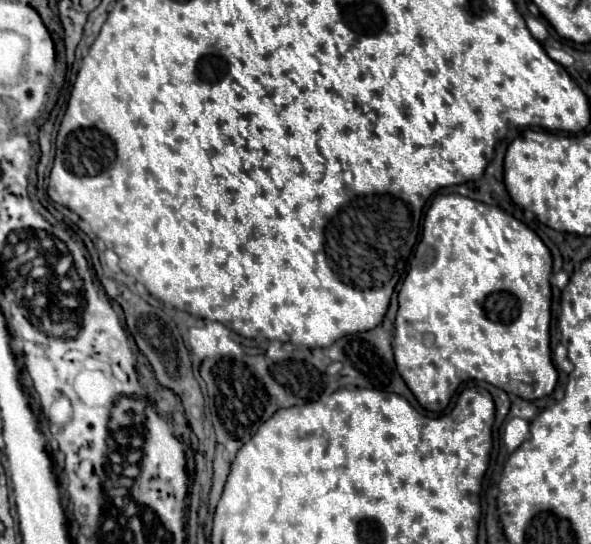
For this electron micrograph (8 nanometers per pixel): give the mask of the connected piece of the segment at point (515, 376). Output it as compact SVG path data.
M447 194L447 196L435 196L433 198L433 202L431 202L431 206L425 214L423 236L421 236L421 242L415 250L411 270L409 270L401 290L399 290L399 312L397 312L397 320L395 320L395 342L393 342L397 372L401 374L401 378L405 380L405 384L409 386L409 390L415 394L417 402L425 410L443 412L449 406L457 388L467 380L489 382L489 384L505 390L507 394L515 394L515 396L525 398L525 400L537 400L537 398L549 396L553 392L553 388L557 384L557 370L551 362L551 348L549 348L549 338L551 338L549 336L549 324L551 324L551 284L549 284L549 276L551 276L551 268L553 268L551 252L543 244L543 240L531 228L527 228L523 222L519 222L511 214L503 212L501 208L489 206L489 204L459 196L459 194Z

